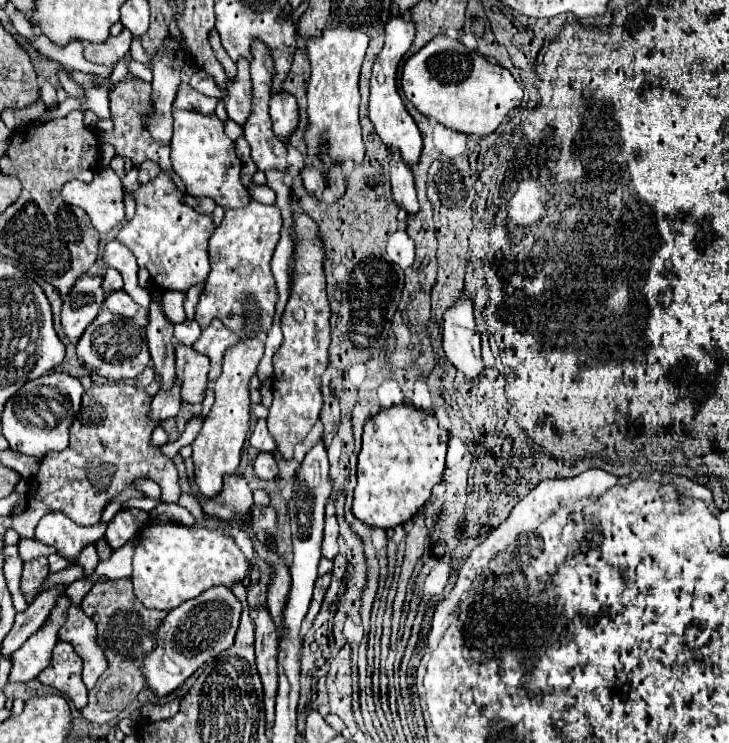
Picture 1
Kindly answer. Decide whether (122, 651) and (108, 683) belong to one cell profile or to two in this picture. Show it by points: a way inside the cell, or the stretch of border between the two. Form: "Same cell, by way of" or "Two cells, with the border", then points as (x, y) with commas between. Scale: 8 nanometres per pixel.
Same cell, by way of (116, 668)

